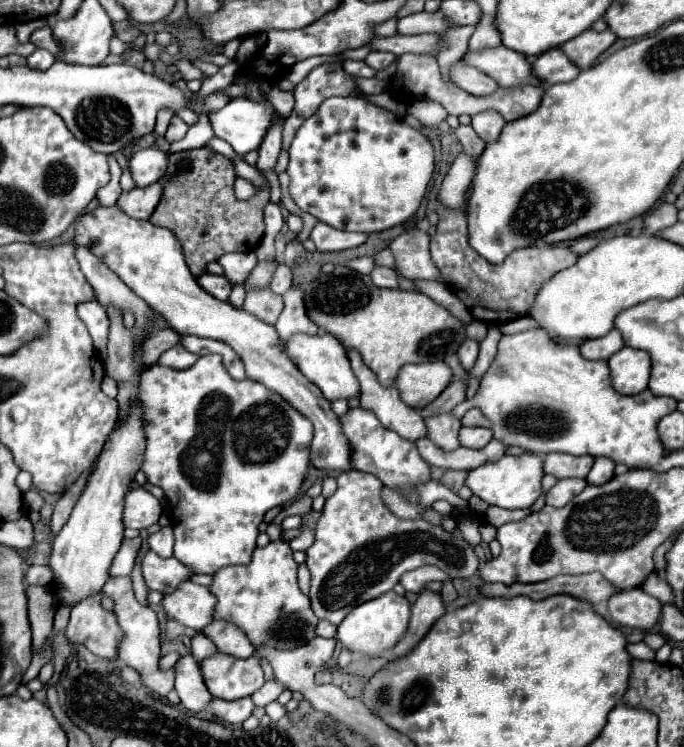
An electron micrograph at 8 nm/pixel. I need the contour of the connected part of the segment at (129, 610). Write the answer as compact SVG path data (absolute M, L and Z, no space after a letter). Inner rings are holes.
M129 576L109 578L103 592L113 598L113 602L115 602L113 614L117 616L117 624L123 630L123 638L121 638L119 648L117 648L117 658L123 664L135 668L143 676L143 684L147 688L151 688L153 692L157 692L161 696L167 696L173 690L175 674L173 674L173 670L165 670L165 672L159 670L159 634L161 634L161 628L157 622L157 614L149 606L143 606L135 600L133 584L131 584Z

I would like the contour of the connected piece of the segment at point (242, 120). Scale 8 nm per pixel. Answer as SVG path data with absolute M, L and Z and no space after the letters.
M233 98L225 108L209 114L215 136L229 142L239 156L259 150L267 130L281 114L267 102Z

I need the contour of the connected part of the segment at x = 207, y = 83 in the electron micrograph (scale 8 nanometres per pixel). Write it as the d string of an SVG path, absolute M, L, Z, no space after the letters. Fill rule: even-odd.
M236 60L220 68L219 72L212 77L207 77L200 88L199 96L206 96L211 91L224 89L232 84L234 75L239 70L239 64Z

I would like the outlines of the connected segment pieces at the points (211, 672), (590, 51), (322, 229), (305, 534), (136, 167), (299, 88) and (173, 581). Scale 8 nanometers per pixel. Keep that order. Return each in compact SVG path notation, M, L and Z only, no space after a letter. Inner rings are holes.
M213 654L201 662L201 672L209 692L221 700L239 700L251 696L263 686L263 670L255 656L235 658Z
M587 30L581 32L577 38L569 40L567 44L561 46L561 50L569 56L569 60L573 60L581 70L591 68L595 64L595 60L617 40L617 36L611 30L605 32L595 32L595 30Z
M317 222L311 232L311 240L315 242L317 250L321 250L321 252L337 252L337 250L361 246L367 240L367 234L345 232L345 230L337 230L325 222Z
M301 524L299 526L299 536L297 538L293 538L293 540L289 540L289 546L291 546L291 550L307 550L311 544L313 544L313 540L315 540L315 532L309 528L309 526L305 526L305 524Z
M145 148L137 150L133 158L129 160L131 174L137 186L149 186L153 182L159 182L159 178L167 170L167 154L157 148Z
M327 62L315 66L305 80L295 86L295 108L283 124L283 150L289 150L291 140L299 126L313 116L321 102L329 96L365 96L355 82L355 76L347 74L341 62Z
M147 550L147 554L141 560L141 574L149 590L157 590L161 594L173 592L181 580L189 580L193 572L179 564L177 558L161 558L153 550Z

